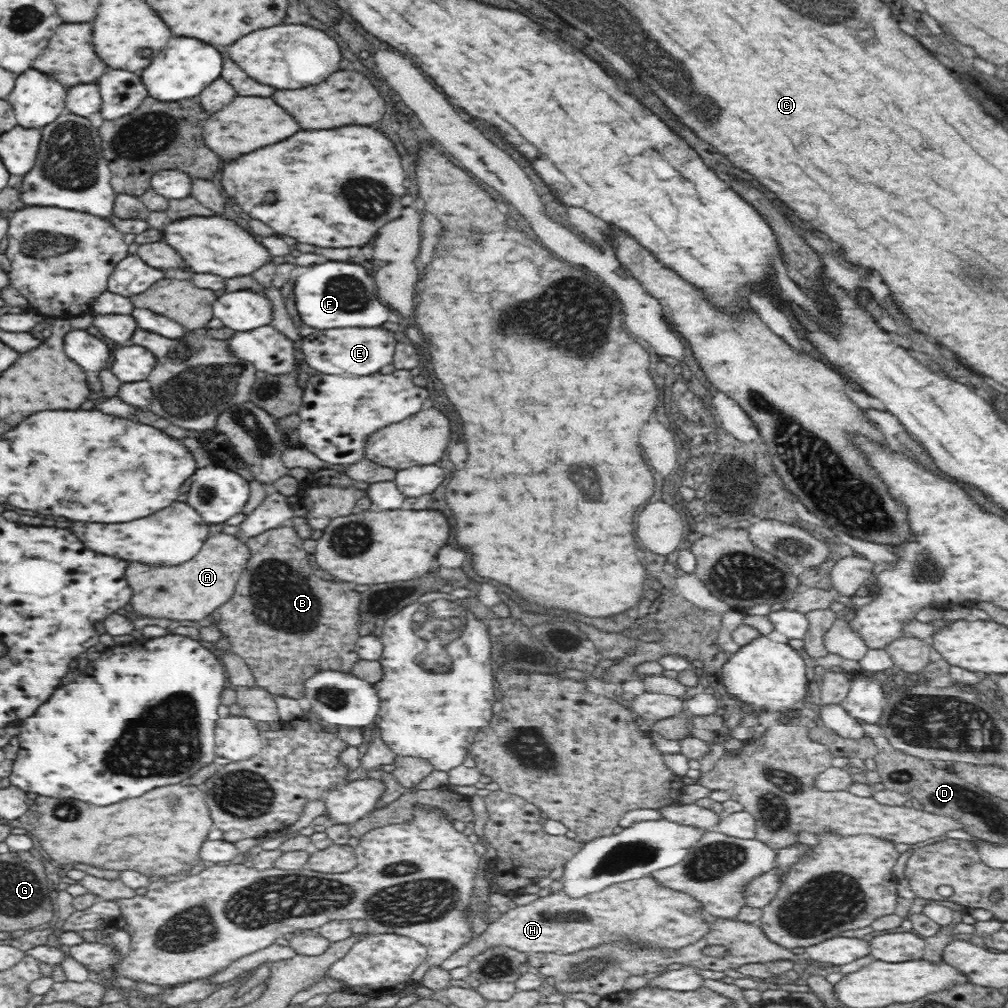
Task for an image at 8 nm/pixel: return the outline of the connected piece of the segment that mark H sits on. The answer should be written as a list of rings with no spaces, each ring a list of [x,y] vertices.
[[[654,877],[612,884],[576,900],[569,898],[564,888],[556,888],[556,892],[548,892],[548,896],[540,896],[531,904],[512,908],[499,917],[496,922],[490,922],[482,934],[474,936],[464,948],[452,953],[440,967],[451,971],[458,966],[466,966],[472,958],[498,946],[514,948],[526,954],[562,955],[617,943],[650,951],[684,951],[684,948],[692,948],[692,944],[700,943],[700,938],[710,932],[710,923],[714,919],[694,896],[665,888],[657,884]]]

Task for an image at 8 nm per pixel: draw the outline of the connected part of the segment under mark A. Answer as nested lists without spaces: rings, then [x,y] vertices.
[[[213,524],[211,536],[190,560],[180,566],[146,566],[142,563],[128,563],[124,570],[124,579],[132,587],[130,605],[138,616],[148,616],[153,619],[168,618],[175,622],[181,620],[200,621],[230,600],[234,594],[234,586],[240,574],[246,569],[250,558],[250,549],[234,536],[220,533],[224,526]]]

